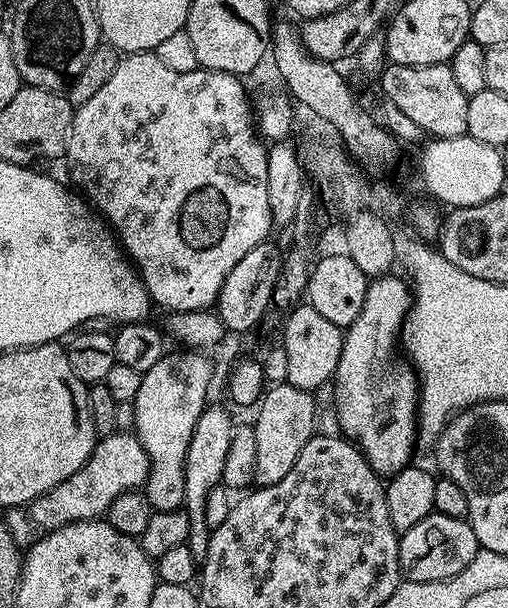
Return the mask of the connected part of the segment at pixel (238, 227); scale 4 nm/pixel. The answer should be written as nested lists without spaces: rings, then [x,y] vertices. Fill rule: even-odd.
[[[154,52],[145,53],[128,53],[117,63],[117,71],[113,71],[113,75],[109,75],[109,79],[101,88],[88,99],[87,102],[81,103],[72,112],[71,130],[65,134],[65,162],[67,161],[67,169],[71,172],[71,177],[75,180],[74,188],[88,202],[93,203],[94,208],[105,218],[108,226],[113,227],[117,234],[118,240],[121,242],[122,248],[125,250],[126,256],[133,262],[134,268],[141,271],[143,285],[147,288],[147,293],[151,296],[152,302],[156,306],[159,305],[163,309],[172,309],[176,315],[185,313],[197,313],[207,311],[214,306],[215,301],[219,297],[221,287],[225,283],[225,275],[229,275],[229,271],[233,271],[233,267],[237,267],[237,263],[241,263],[241,259],[245,259],[245,255],[249,255],[249,251],[253,251],[253,247],[260,245],[262,241],[268,240],[270,231],[273,231],[271,224],[271,212],[269,211],[269,167],[267,166],[268,146],[261,140],[260,134],[257,132],[256,126],[253,124],[253,101],[247,98],[247,89],[242,85],[240,78],[234,73],[226,73],[225,71],[213,71],[212,69],[200,69],[198,67],[190,67],[191,69],[170,69],[161,58],[155,57]]]

